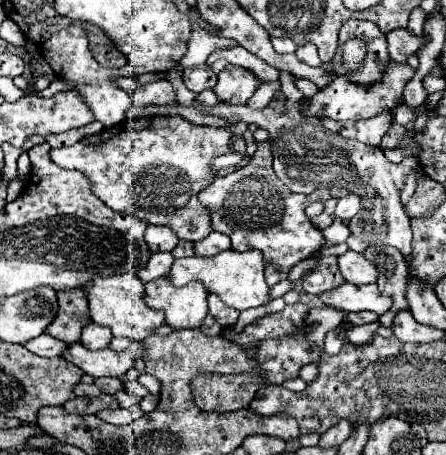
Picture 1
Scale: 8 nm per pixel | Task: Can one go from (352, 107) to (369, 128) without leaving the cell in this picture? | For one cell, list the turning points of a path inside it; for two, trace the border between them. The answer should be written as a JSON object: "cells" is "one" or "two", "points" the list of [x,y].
{"cells":"two","points":[[320,119],[327,117],[333,120],[349,120],[354,122],[355,120],[371,119],[385,110],[390,111]]}

